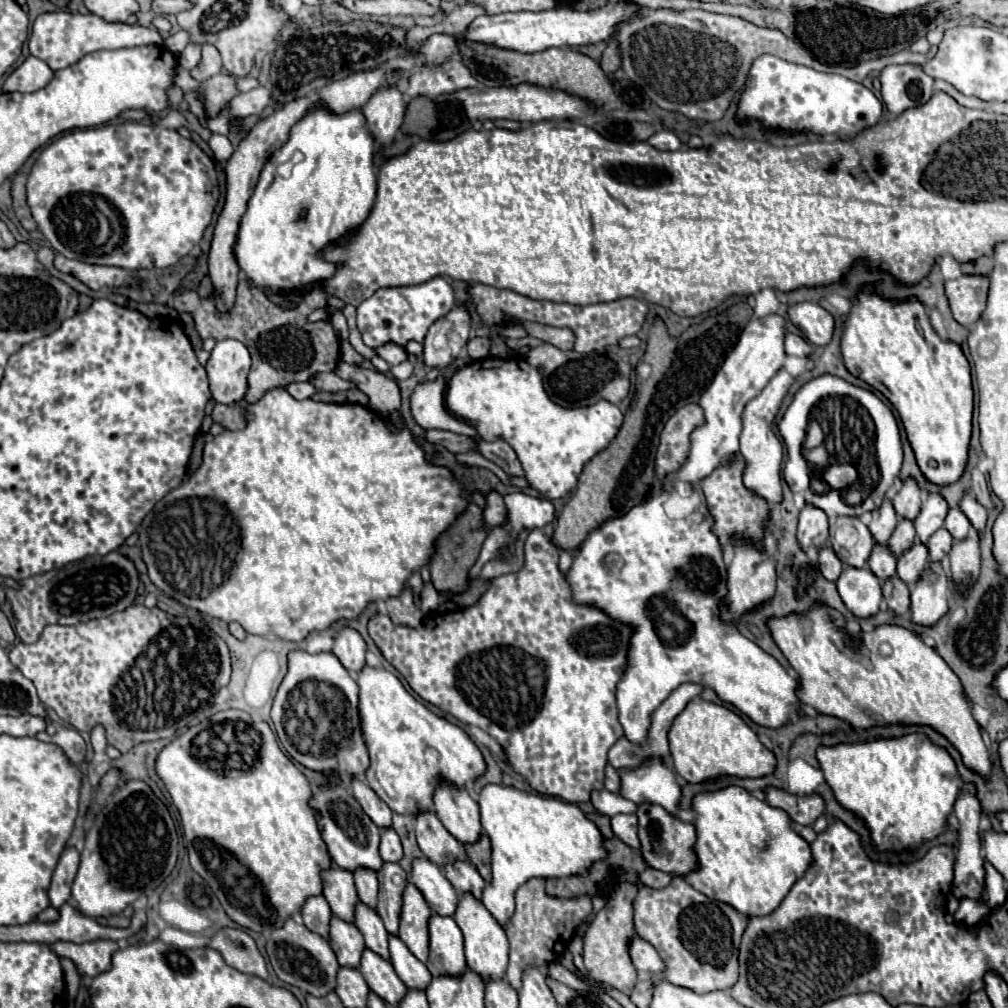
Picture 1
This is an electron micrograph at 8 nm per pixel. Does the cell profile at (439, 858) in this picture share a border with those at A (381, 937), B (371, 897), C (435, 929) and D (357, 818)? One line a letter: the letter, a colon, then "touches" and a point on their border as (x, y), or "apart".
A: apart
B: apart
C: apart
D: apart

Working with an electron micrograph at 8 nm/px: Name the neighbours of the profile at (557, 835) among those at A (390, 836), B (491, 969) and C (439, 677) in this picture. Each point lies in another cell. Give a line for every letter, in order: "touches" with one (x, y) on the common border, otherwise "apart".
A: apart
B: touches (491, 913)
C: touches (556, 796)

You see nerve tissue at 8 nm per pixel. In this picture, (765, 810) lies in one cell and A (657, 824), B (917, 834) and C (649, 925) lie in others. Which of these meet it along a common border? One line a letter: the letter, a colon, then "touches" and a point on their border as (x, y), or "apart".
A: touches (693, 850)
B: apart
C: touches (715, 898)

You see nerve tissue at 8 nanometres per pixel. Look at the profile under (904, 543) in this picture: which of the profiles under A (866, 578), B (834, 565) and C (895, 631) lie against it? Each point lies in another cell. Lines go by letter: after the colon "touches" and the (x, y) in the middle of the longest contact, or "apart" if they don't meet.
A: apart
B: apart
C: apart

